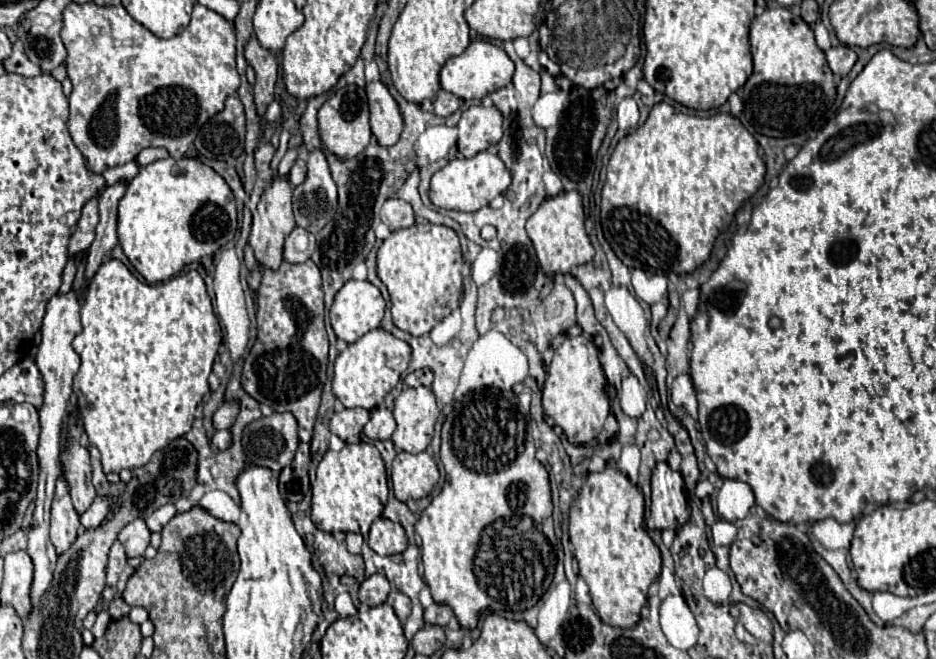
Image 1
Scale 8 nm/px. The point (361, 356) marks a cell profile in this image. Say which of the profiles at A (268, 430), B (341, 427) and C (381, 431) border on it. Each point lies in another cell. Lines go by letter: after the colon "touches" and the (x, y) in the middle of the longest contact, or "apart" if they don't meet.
A: apart
B: touches (359, 407)
C: touches (378, 406)

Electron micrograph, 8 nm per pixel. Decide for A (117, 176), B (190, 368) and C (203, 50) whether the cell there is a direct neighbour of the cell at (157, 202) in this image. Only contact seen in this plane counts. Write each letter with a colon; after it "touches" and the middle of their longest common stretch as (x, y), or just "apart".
A: touches (135, 175)
B: touches (164, 281)
C: touches (176, 158)

